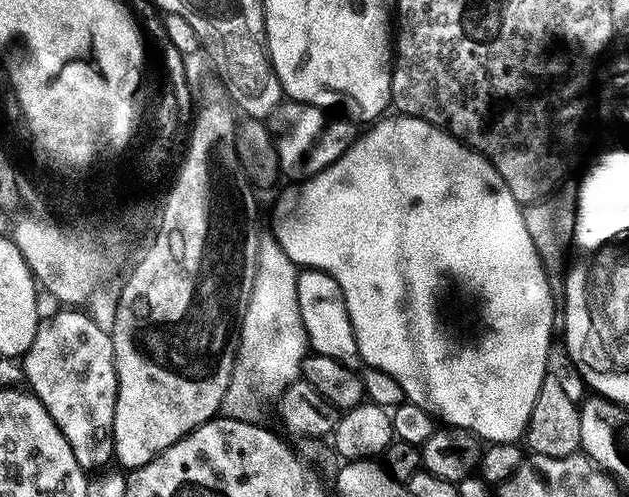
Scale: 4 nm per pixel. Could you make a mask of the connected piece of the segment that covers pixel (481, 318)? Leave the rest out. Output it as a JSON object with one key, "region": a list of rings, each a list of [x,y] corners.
{"region":[[[386,116],[376,124],[370,125],[369,130],[360,135],[357,141],[353,143],[352,148],[345,153],[342,158],[335,164],[331,164],[331,168],[327,168],[321,174],[317,174],[300,184],[294,185],[294,190],[289,190],[277,202],[277,215],[273,218],[273,230],[277,242],[283,248],[283,252],[287,252],[287,256],[292,260],[298,268],[304,268],[306,271],[321,270],[324,274],[330,274],[339,284],[339,288],[343,288],[343,296],[347,300],[347,312],[351,316],[351,324],[355,332],[355,340],[357,341],[357,352],[360,361],[366,367],[374,370],[381,370],[387,376],[391,376],[395,380],[399,380],[399,388],[403,388],[406,399],[414,402],[419,408],[428,410],[434,418],[440,420],[446,427],[455,430],[468,430],[470,434],[476,434],[482,443],[507,445],[509,443],[520,443],[526,437],[526,430],[529,427],[529,421],[532,418],[532,412],[535,411],[536,398],[543,388],[544,380],[547,377],[548,370],[548,354],[555,345],[553,339],[553,325],[559,322],[559,303],[553,299],[551,292],[551,284],[549,277],[545,271],[543,260],[539,256],[539,248],[535,248],[535,240],[531,240],[531,232],[527,232],[527,220],[525,219],[525,210],[521,203],[515,200],[515,196],[511,196],[511,188],[507,188],[507,184],[503,184],[503,176],[499,176],[499,172],[495,172],[495,168],[481,154],[476,154],[470,150],[468,146],[457,141],[447,132],[443,132],[439,128],[435,128],[431,124],[427,124],[418,118],[406,118],[404,116]]]}

